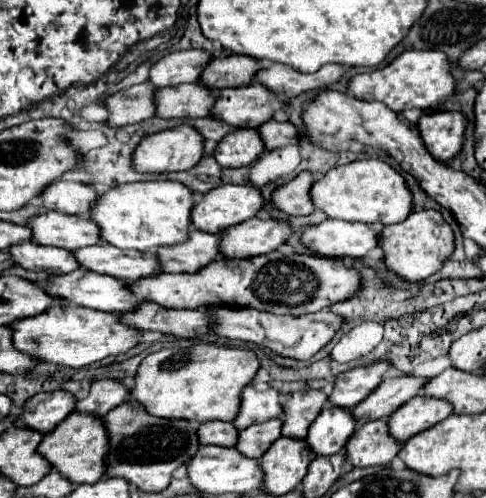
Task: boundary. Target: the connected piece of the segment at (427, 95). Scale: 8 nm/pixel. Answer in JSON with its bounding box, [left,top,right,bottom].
[349,49,455,113]

